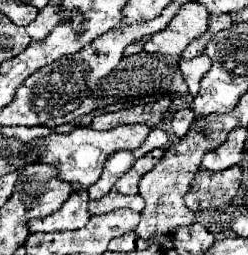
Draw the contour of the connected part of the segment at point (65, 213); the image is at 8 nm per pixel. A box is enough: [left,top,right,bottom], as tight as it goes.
[26,189,90,233]

